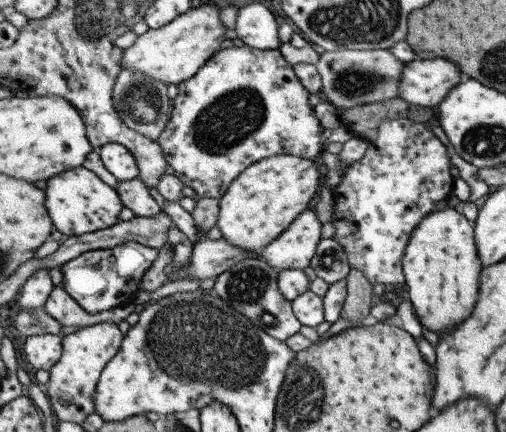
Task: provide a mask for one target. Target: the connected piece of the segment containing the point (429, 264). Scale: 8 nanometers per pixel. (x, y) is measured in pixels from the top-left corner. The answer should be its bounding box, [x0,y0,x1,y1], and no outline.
[401,210,479,335]

